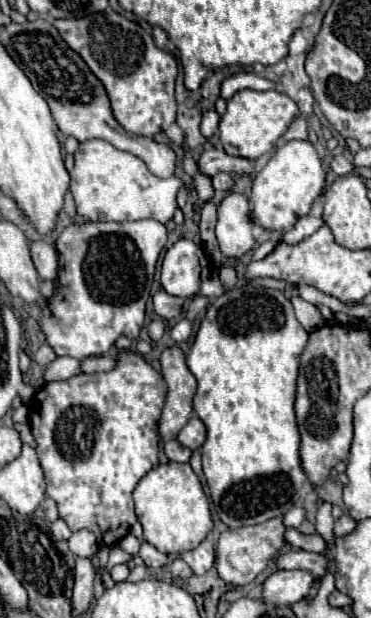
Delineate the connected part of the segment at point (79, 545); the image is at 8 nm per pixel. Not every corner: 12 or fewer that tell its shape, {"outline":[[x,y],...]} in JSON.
{"outline":[[75,531],[69,549],[77,557],[93,557],[99,549],[95,533]]}

